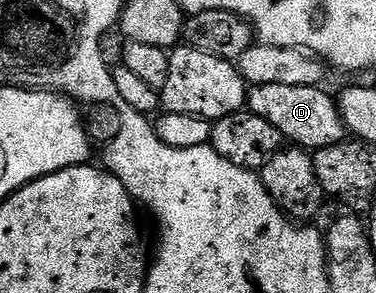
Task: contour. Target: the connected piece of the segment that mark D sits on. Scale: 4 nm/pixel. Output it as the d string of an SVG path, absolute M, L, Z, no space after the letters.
M257 84L247 93L246 107L257 114L257 118L265 118L273 130L282 134L284 141L304 150L328 148L344 143L349 133L343 124L343 115L339 112L336 97L323 91L322 87Z

